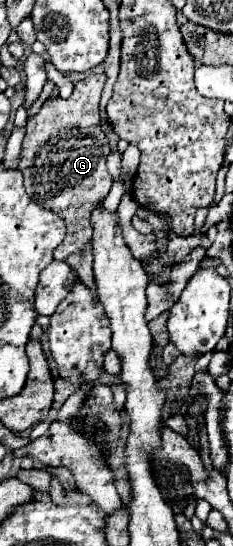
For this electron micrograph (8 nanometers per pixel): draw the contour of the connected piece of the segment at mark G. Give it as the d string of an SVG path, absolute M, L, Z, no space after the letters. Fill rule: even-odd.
M90 74L74 86L68 100L60 96L48 98L42 110L26 124L26 136L18 162L26 194L36 204L54 210L68 228L64 242L54 250L54 260L64 260L88 244L92 236L90 214L112 188L112 178L106 168L110 146L100 128L100 94L104 84L106 74Z

